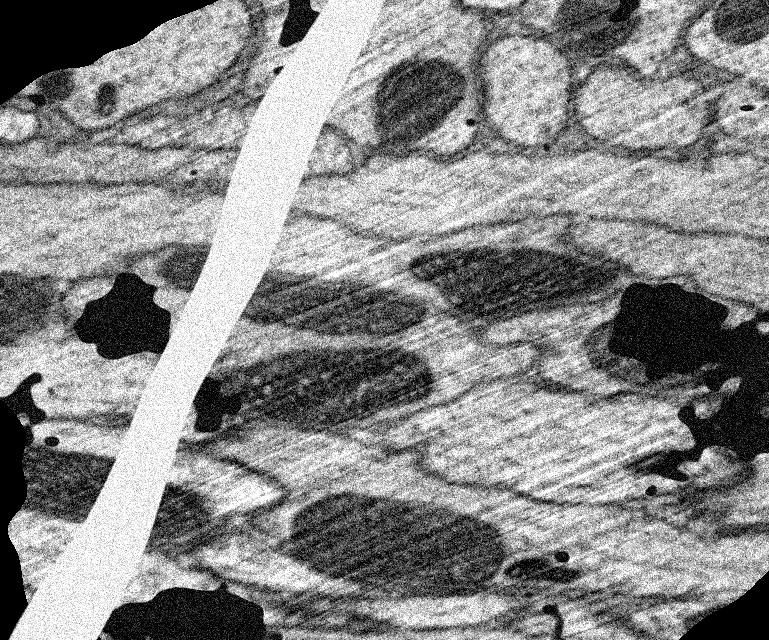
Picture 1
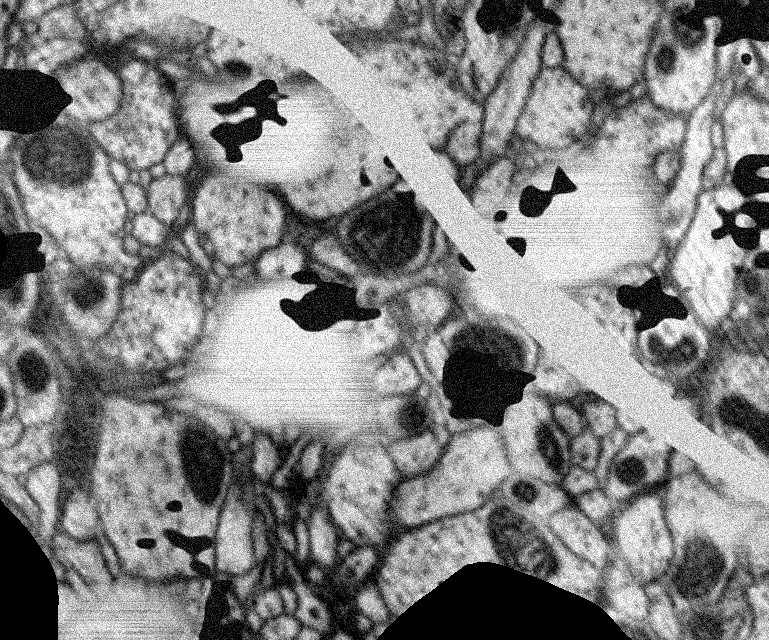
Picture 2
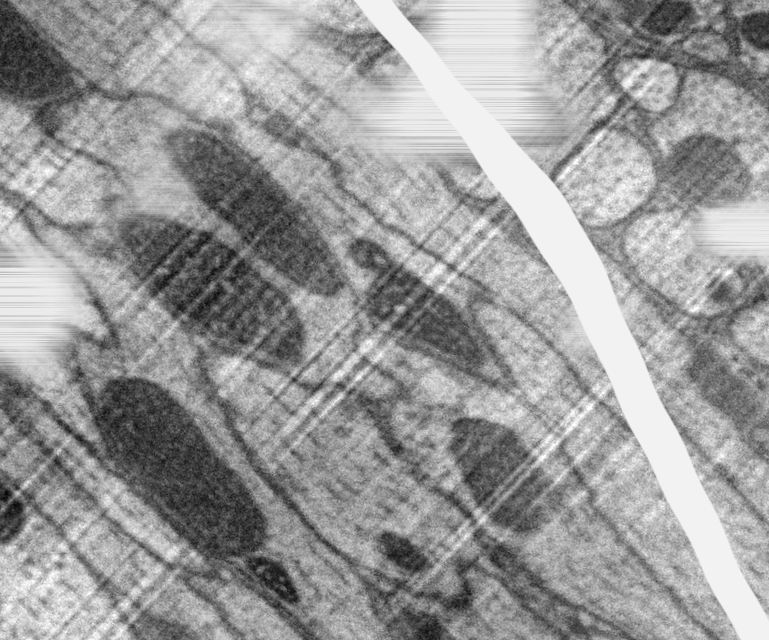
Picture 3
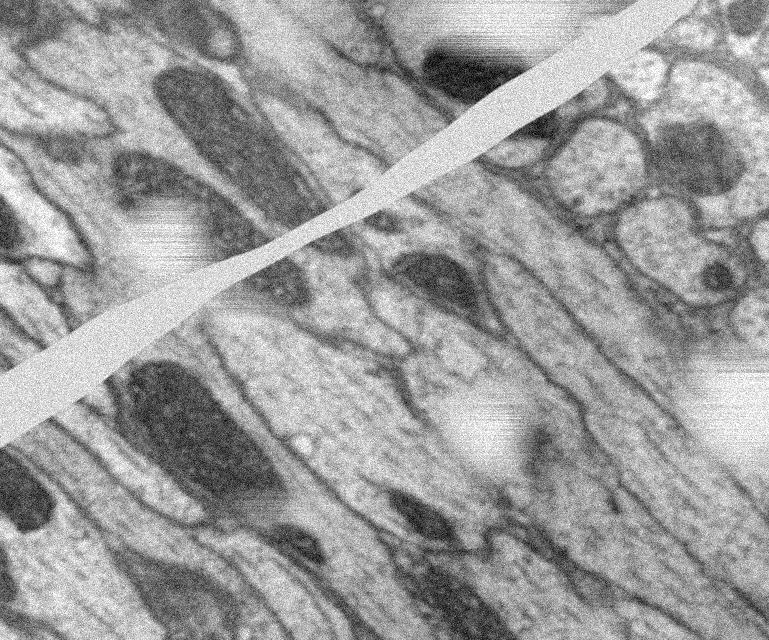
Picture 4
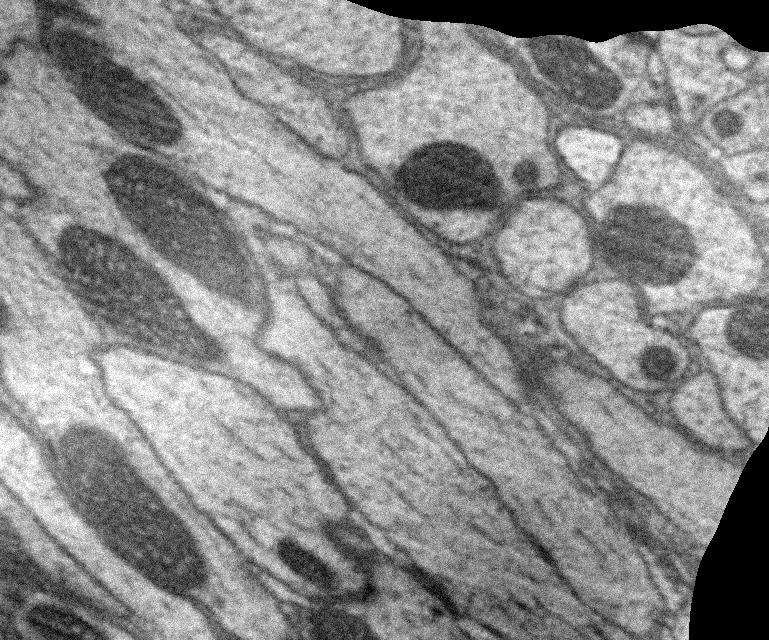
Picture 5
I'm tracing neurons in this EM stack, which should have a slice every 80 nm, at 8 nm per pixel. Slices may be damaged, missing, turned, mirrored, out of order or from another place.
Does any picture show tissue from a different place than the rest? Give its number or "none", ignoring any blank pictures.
2

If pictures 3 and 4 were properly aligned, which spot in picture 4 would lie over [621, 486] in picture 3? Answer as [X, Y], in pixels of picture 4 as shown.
[655, 460]

